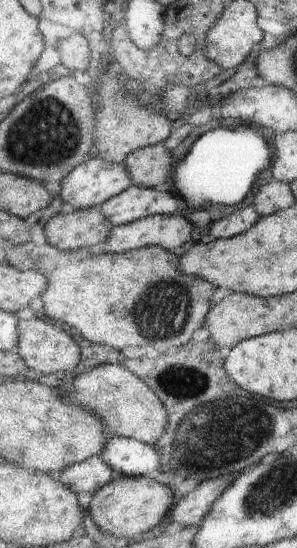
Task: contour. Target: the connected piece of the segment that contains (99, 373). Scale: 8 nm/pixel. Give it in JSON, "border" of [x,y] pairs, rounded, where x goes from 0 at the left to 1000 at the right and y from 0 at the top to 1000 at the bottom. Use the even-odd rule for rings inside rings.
{"border":[[[387,662],[316,668],[232,693],[209,688],[189,710],[232,739],[259,739],[320,757],[347,776],[343,792],[360,801],[428,797],[515,816],[562,774],[556,746],[529,721],[424,672]]]}

